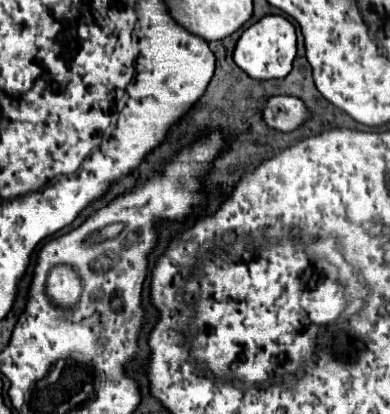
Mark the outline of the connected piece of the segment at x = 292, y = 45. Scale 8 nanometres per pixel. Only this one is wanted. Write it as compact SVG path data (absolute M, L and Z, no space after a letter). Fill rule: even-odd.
M268 14L242 32L234 48L234 62L254 80L286 78L296 56L296 30L290 20L280 14Z

